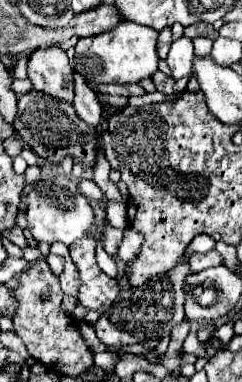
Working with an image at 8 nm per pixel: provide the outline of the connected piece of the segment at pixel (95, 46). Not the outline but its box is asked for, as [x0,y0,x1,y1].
[74,23,158,83]

